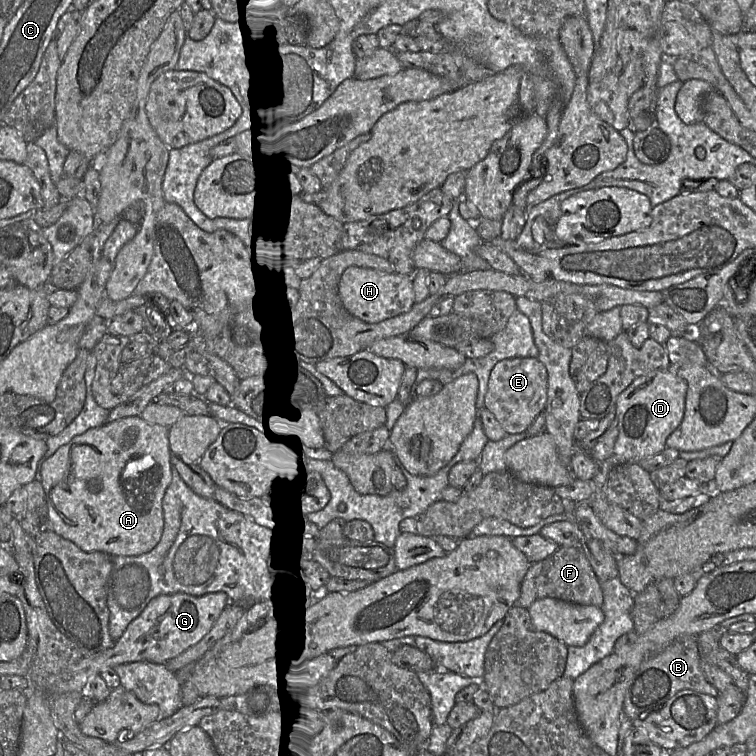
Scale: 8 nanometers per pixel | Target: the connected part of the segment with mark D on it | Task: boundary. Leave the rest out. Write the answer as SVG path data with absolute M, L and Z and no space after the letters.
M675 369L656 370L646 375L636 378L629 387L627 387L618 397L615 405L616 414L618 417L618 437L614 445L613 455L618 463L637 463L644 458L652 457L666 448L666 440L668 436L681 424L685 412L685 400L687 393L687 383L680 378Z

